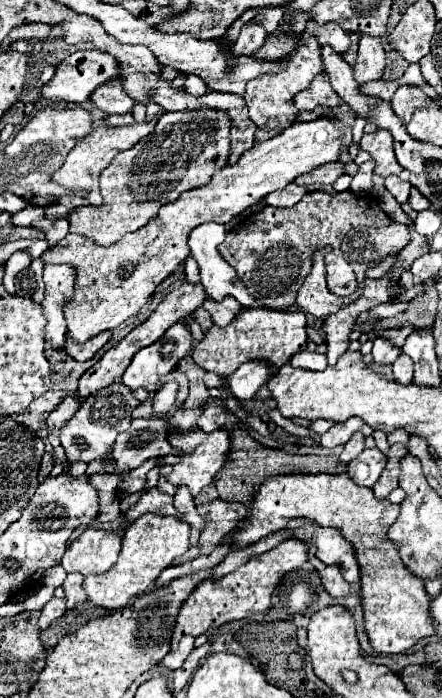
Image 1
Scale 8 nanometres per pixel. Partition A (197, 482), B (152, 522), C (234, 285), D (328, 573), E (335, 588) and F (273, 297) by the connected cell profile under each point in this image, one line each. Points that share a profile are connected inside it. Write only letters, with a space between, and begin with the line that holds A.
A
B
C
D E
F

